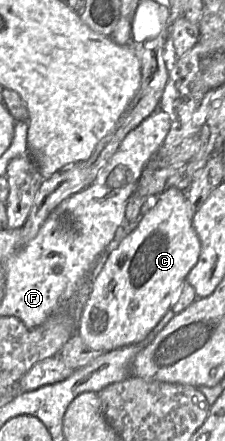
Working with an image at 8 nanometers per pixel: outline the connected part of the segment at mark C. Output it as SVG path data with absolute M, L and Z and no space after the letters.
M171 187L156 197L155 205L140 216L136 228L108 256L93 281L76 325L76 332L90 348L105 353L139 343L147 338L171 309L189 272L197 263L201 250L201 242L193 227L193 216L187 192Z

